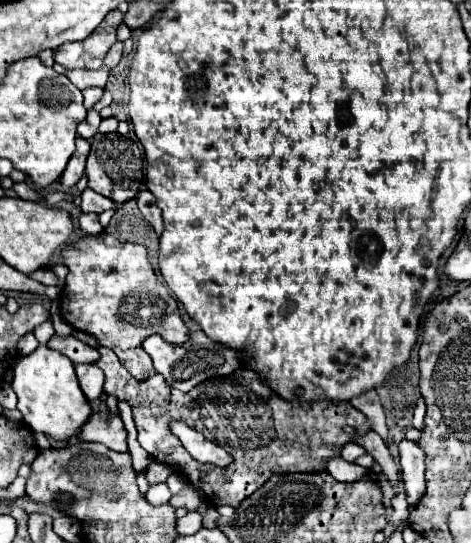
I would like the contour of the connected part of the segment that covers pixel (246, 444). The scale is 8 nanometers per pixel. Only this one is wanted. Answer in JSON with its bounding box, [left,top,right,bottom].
[96,346,372,508]

